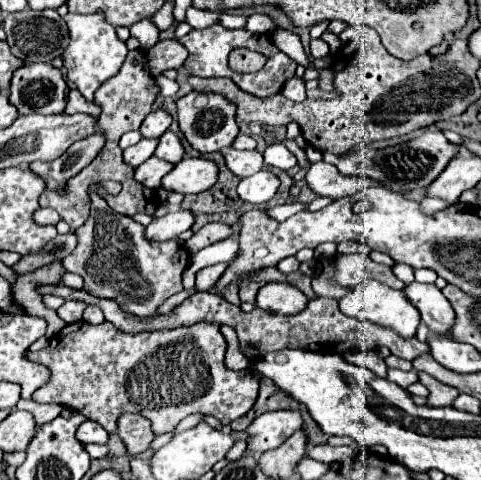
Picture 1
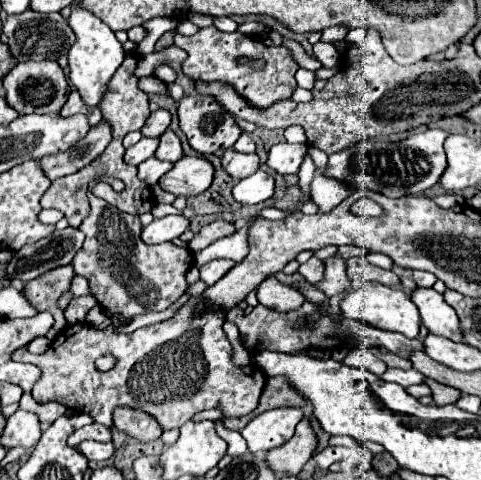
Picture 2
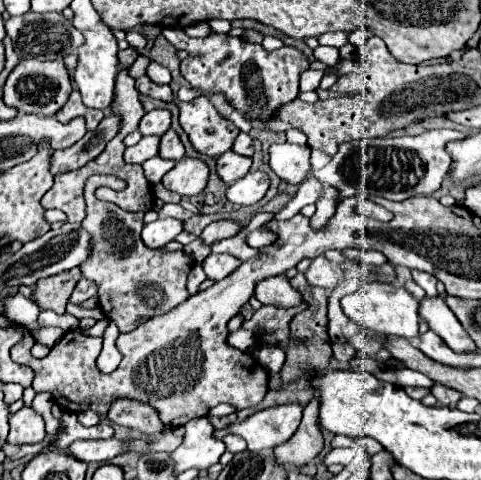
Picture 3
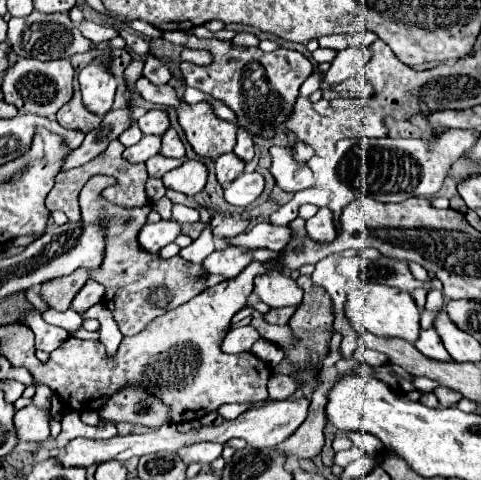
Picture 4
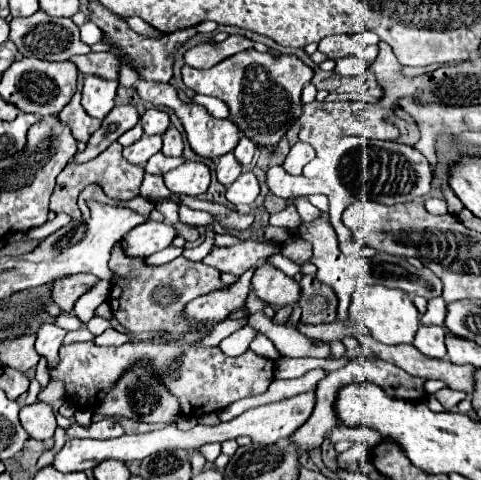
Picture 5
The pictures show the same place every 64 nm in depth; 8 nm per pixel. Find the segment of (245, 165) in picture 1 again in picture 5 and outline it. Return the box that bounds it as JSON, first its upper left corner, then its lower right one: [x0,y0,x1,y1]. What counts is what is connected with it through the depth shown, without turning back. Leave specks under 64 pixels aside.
[216,154,242,186]

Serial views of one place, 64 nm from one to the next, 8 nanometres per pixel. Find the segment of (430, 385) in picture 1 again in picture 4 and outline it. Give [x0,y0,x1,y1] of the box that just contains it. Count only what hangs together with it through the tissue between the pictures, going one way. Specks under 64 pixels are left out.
[434,386,462,408]

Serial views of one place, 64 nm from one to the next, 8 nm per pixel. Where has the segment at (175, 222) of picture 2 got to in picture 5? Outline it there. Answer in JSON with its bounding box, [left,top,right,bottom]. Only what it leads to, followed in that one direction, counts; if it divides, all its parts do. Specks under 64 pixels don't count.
[122,220,176,258]

